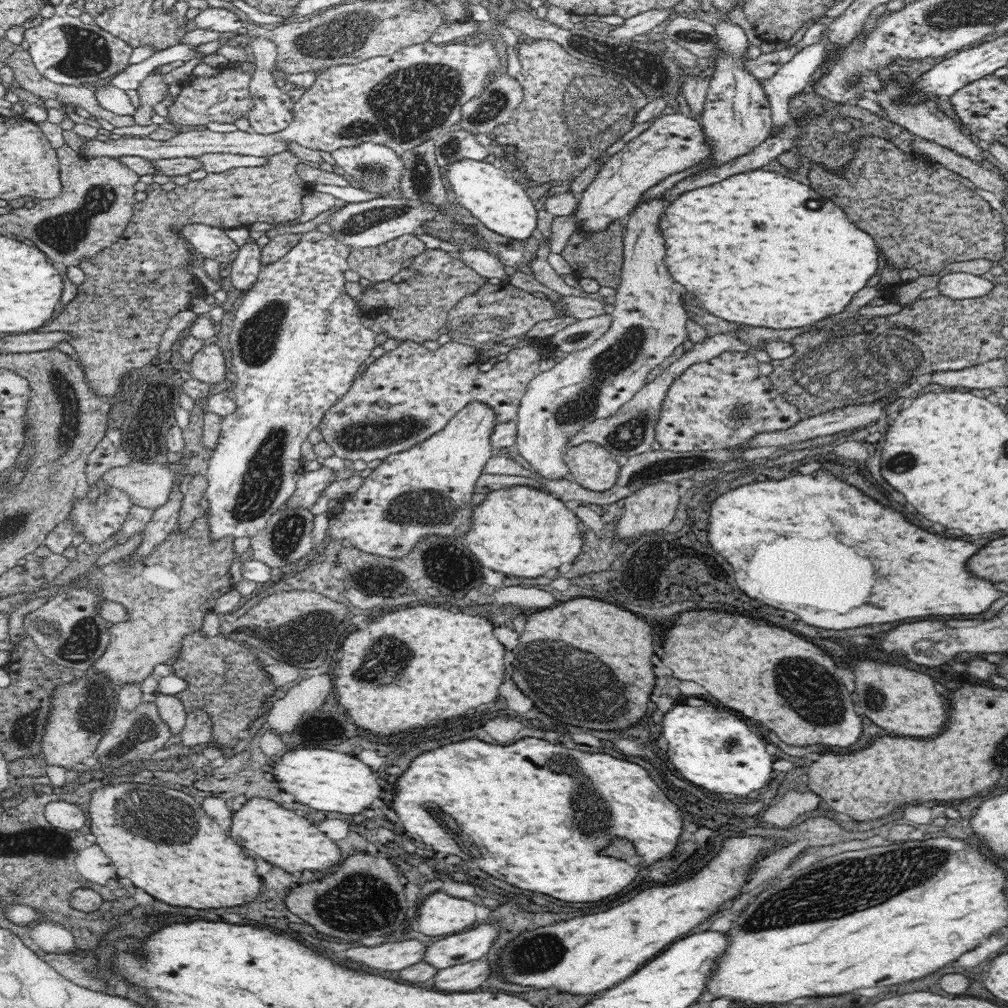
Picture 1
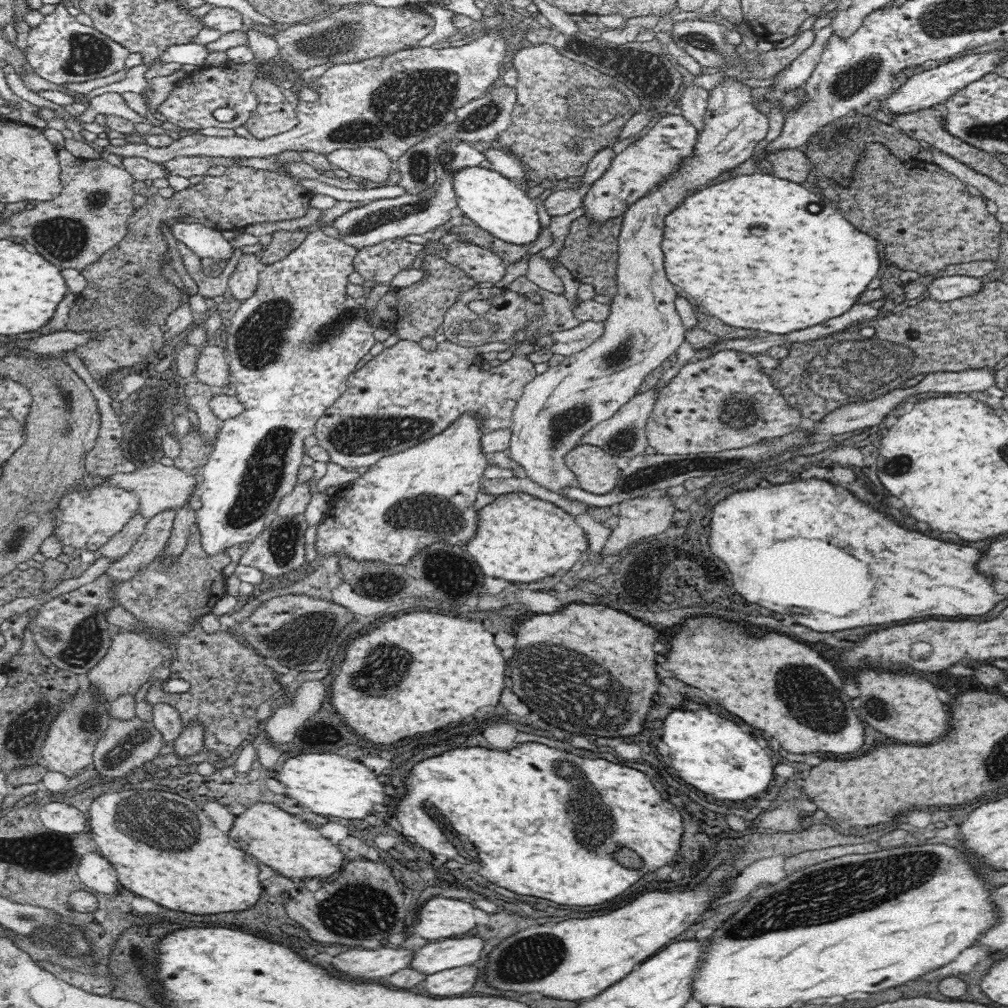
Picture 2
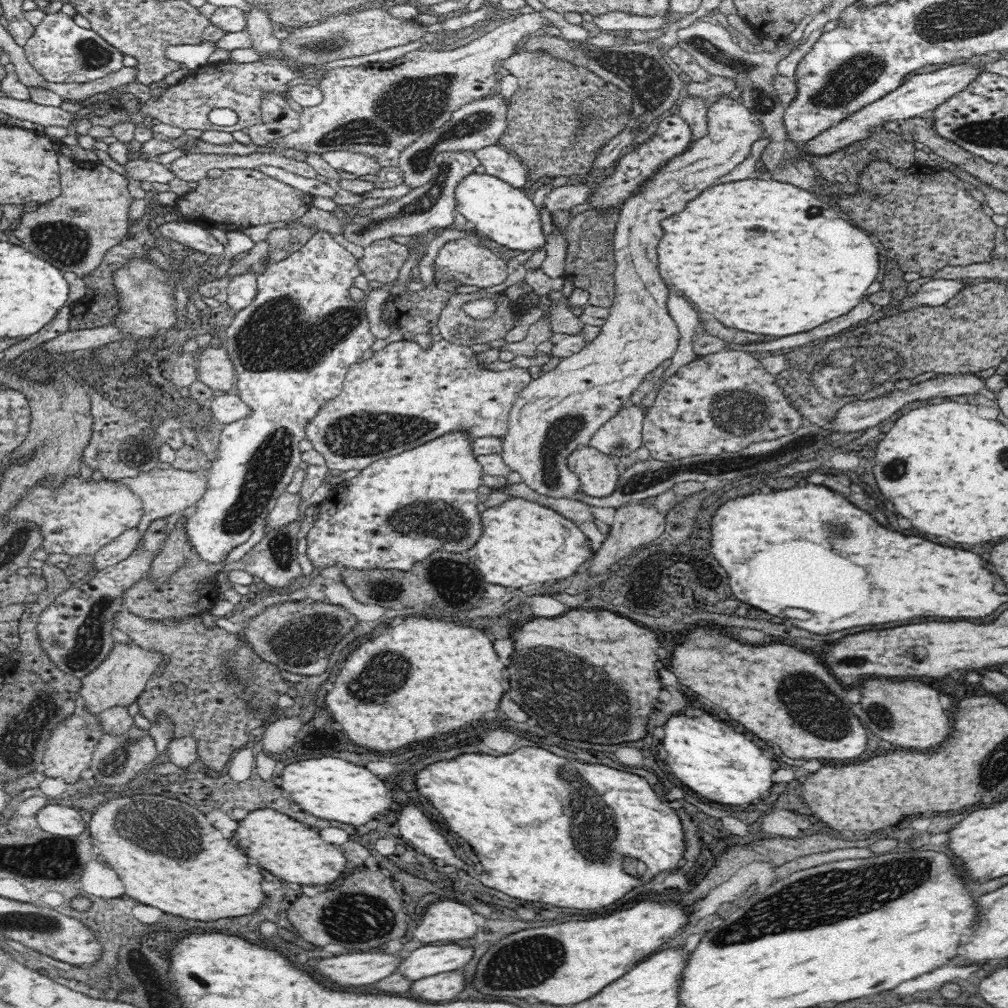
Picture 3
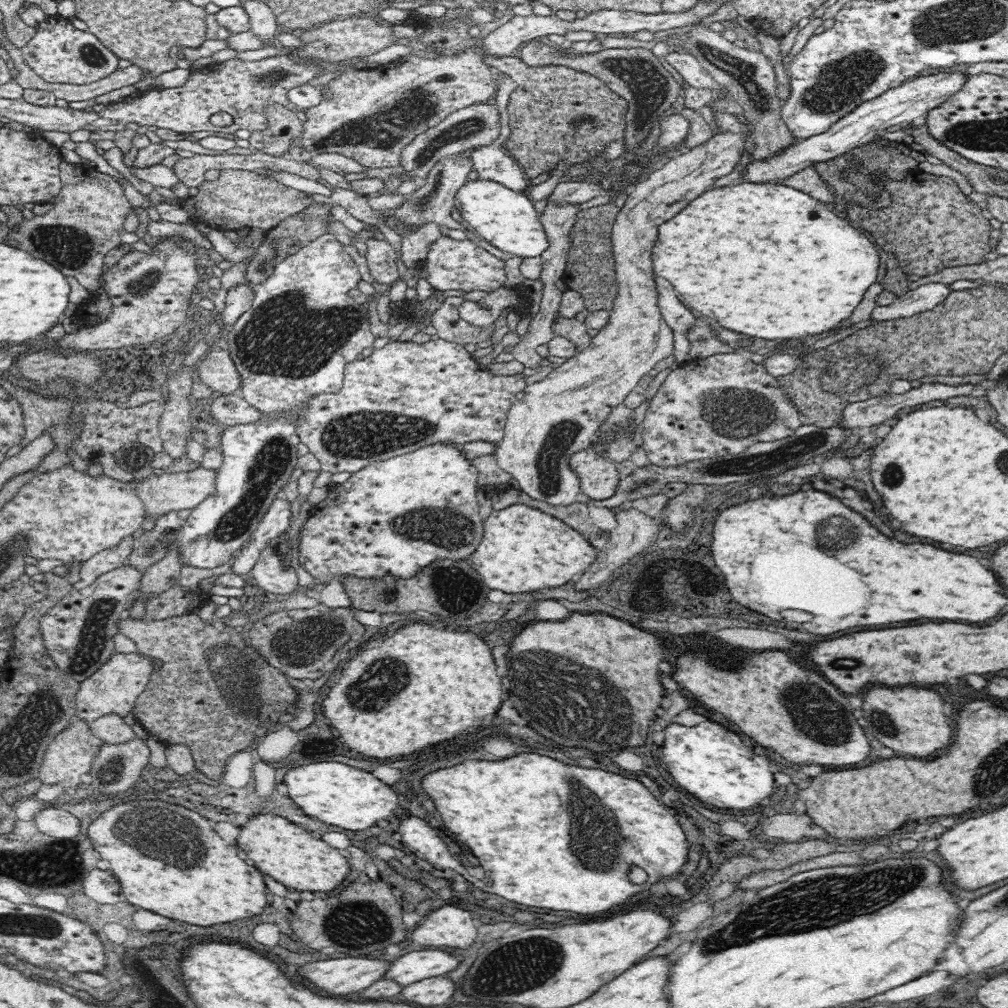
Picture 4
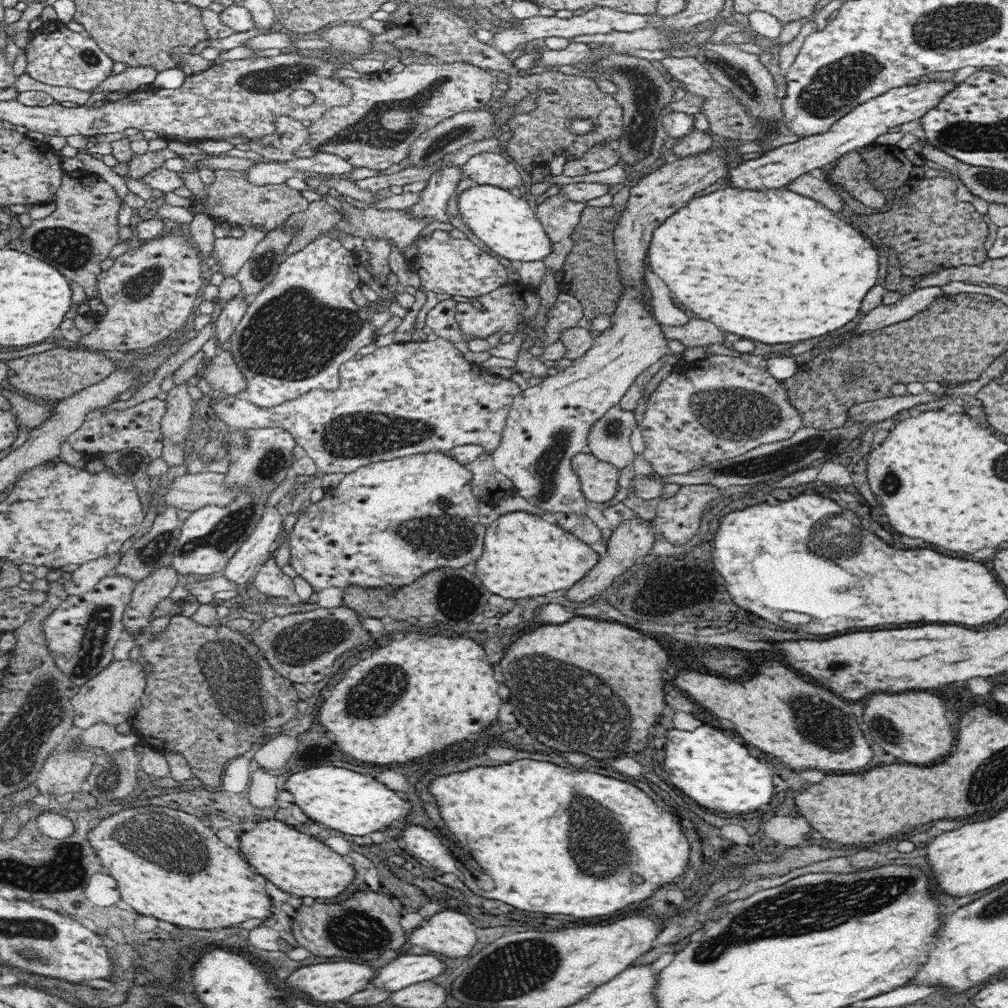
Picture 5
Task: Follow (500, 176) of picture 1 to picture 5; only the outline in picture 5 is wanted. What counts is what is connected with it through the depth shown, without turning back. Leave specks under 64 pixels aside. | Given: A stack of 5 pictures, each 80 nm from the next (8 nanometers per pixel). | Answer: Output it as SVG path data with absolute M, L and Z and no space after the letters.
M476 185L458 196L459 218L490 250L508 260L536 262L552 252L552 243L532 206L509 189Z

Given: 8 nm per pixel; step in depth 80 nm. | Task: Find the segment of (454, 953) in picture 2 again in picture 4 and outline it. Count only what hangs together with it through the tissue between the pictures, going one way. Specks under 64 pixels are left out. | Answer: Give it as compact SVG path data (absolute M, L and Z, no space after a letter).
M426 948L398 957L384 972L382 979L396 981L404 988L419 980L448 975L458 966L458 956L442 949Z

